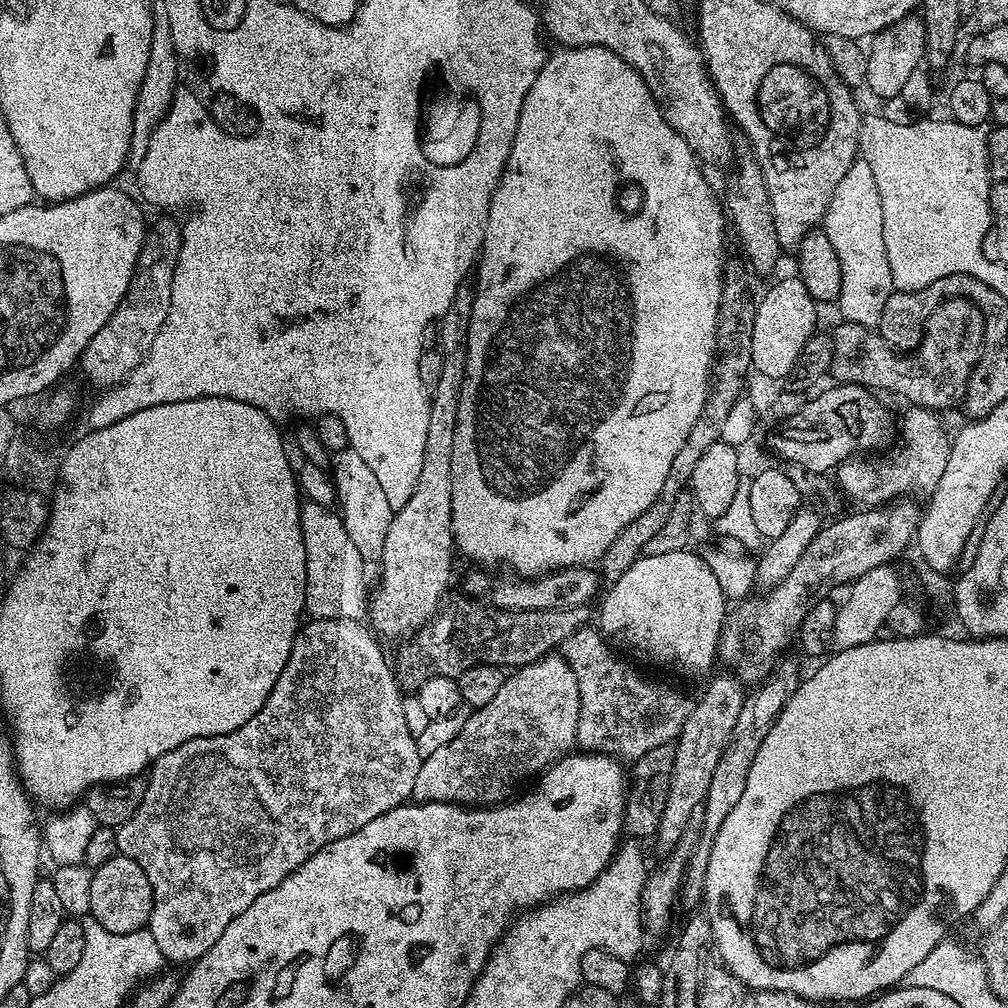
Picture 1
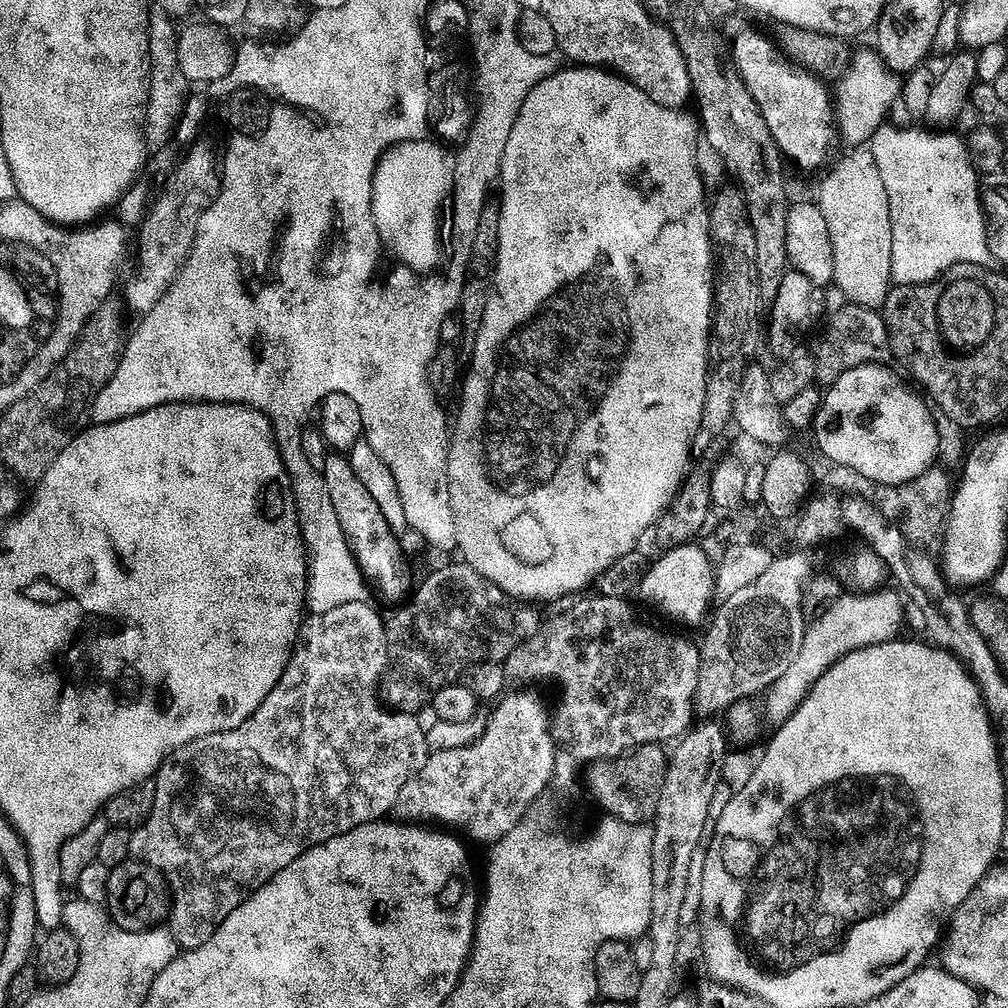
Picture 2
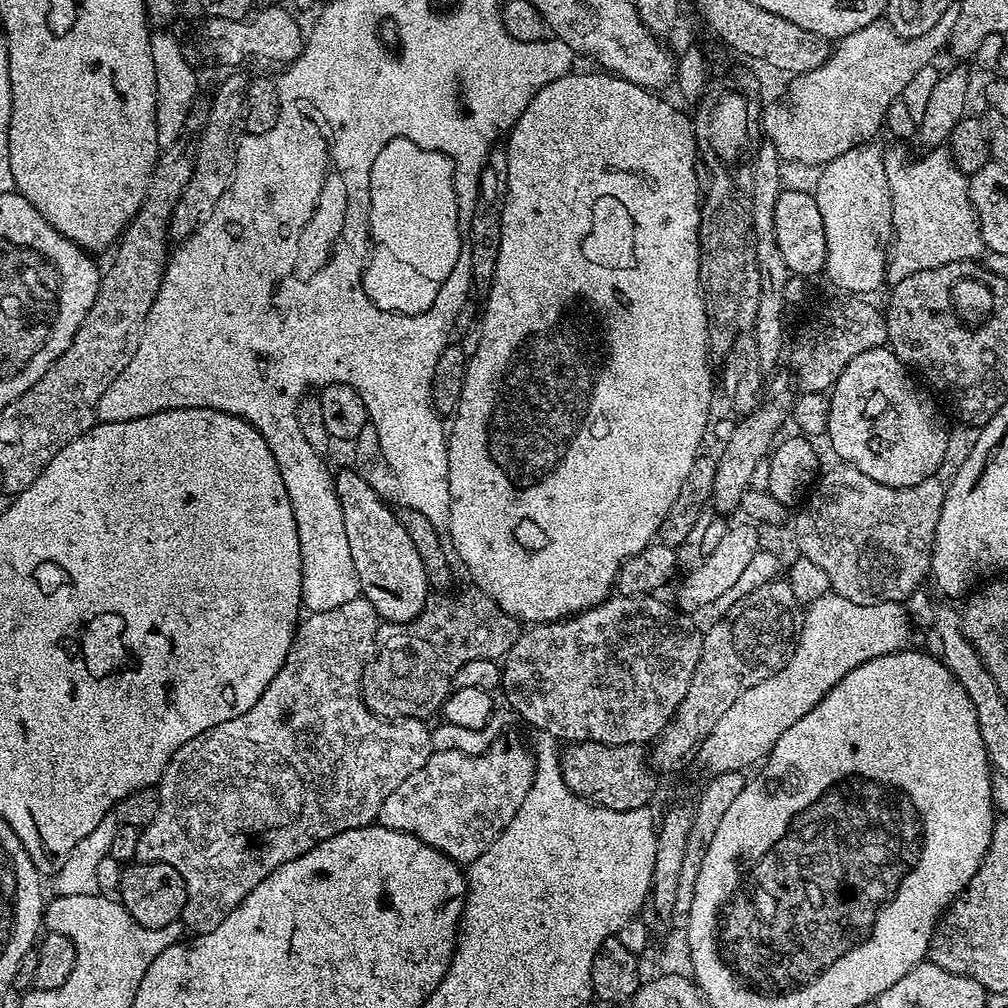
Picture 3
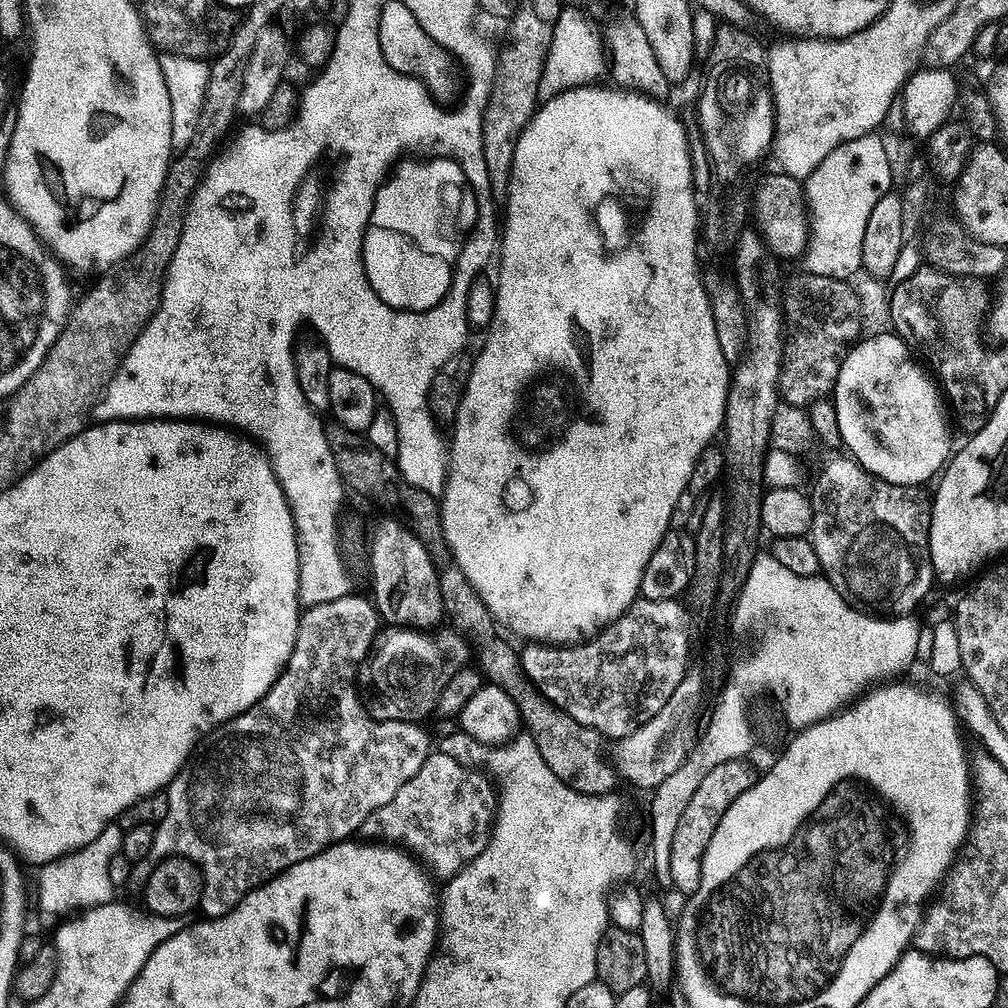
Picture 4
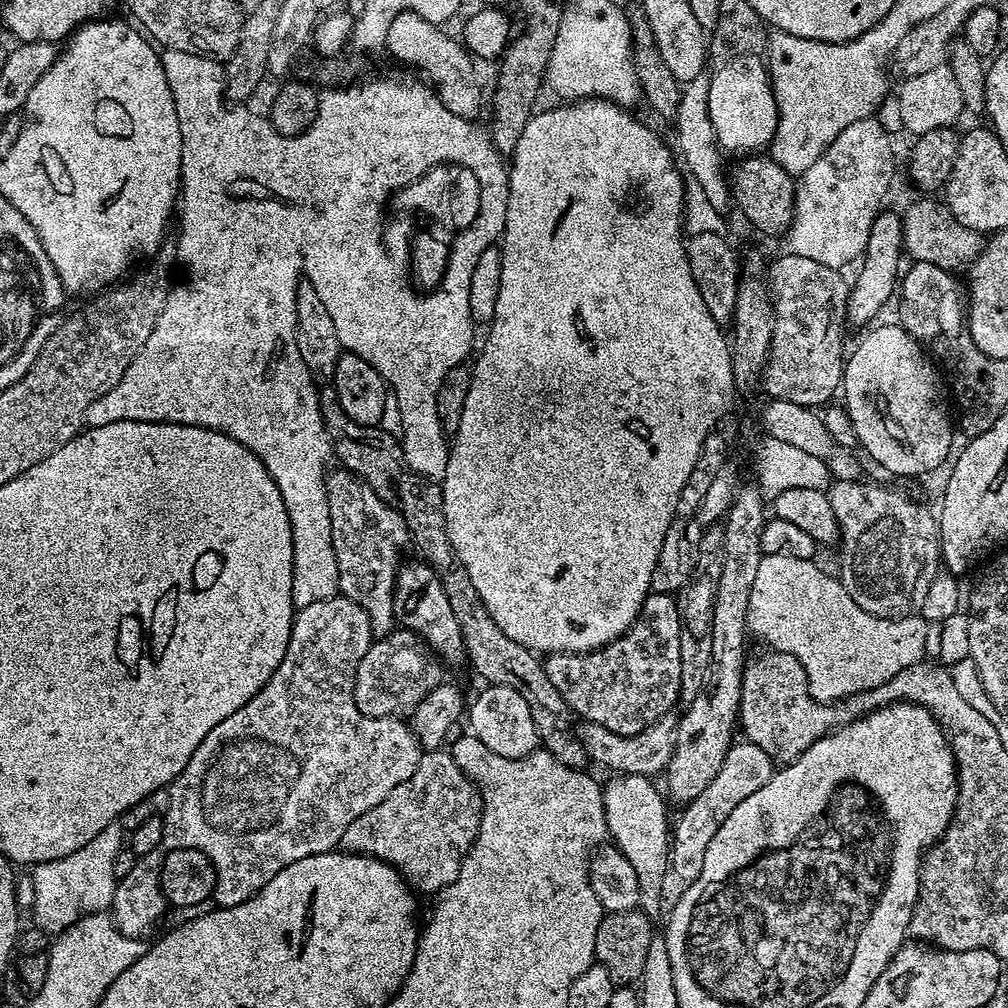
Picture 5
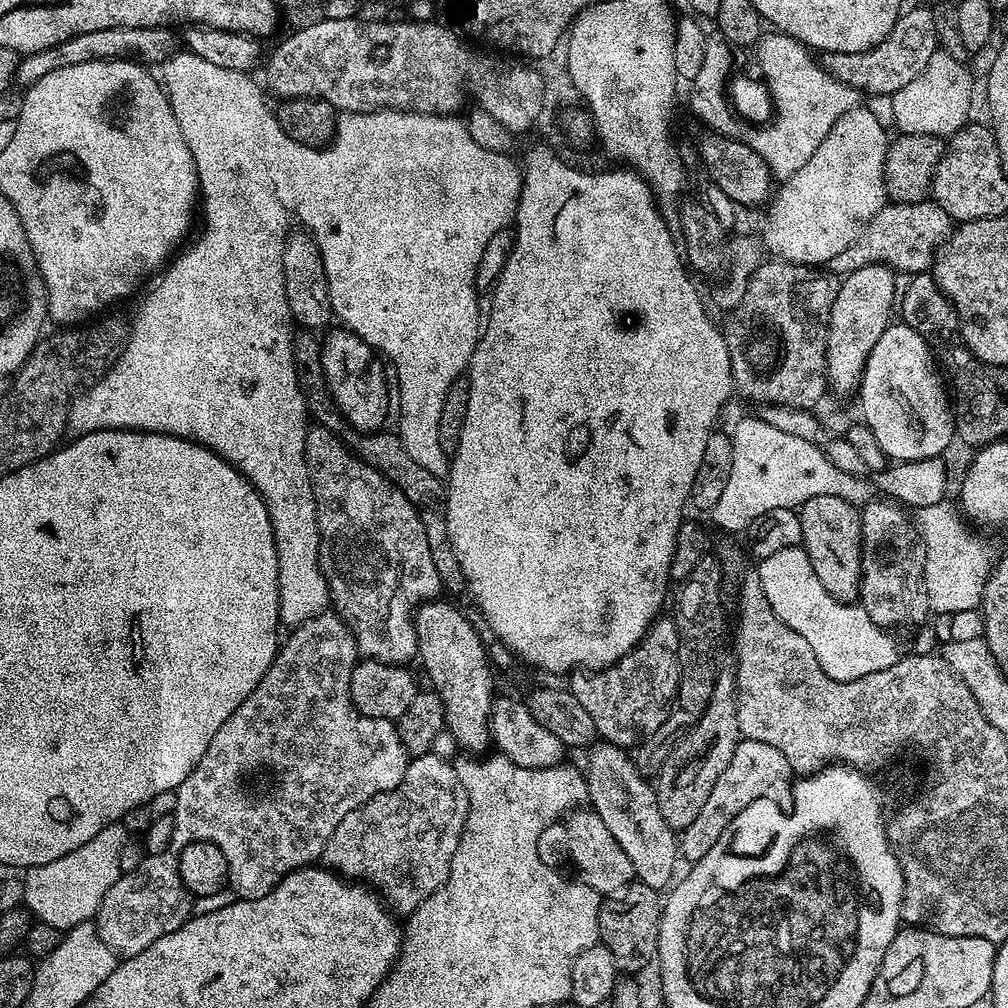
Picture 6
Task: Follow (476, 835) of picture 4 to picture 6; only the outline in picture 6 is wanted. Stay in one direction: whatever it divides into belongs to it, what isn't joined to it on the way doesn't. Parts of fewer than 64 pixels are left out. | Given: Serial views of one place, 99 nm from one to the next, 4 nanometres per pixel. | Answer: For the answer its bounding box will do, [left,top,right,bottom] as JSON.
[335,754,470,918]

